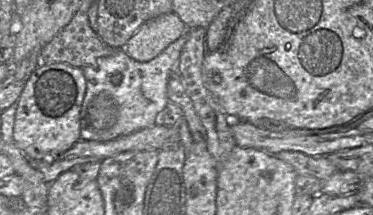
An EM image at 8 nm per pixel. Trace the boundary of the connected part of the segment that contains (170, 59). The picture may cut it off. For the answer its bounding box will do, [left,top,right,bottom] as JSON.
[80,33,187,142]

